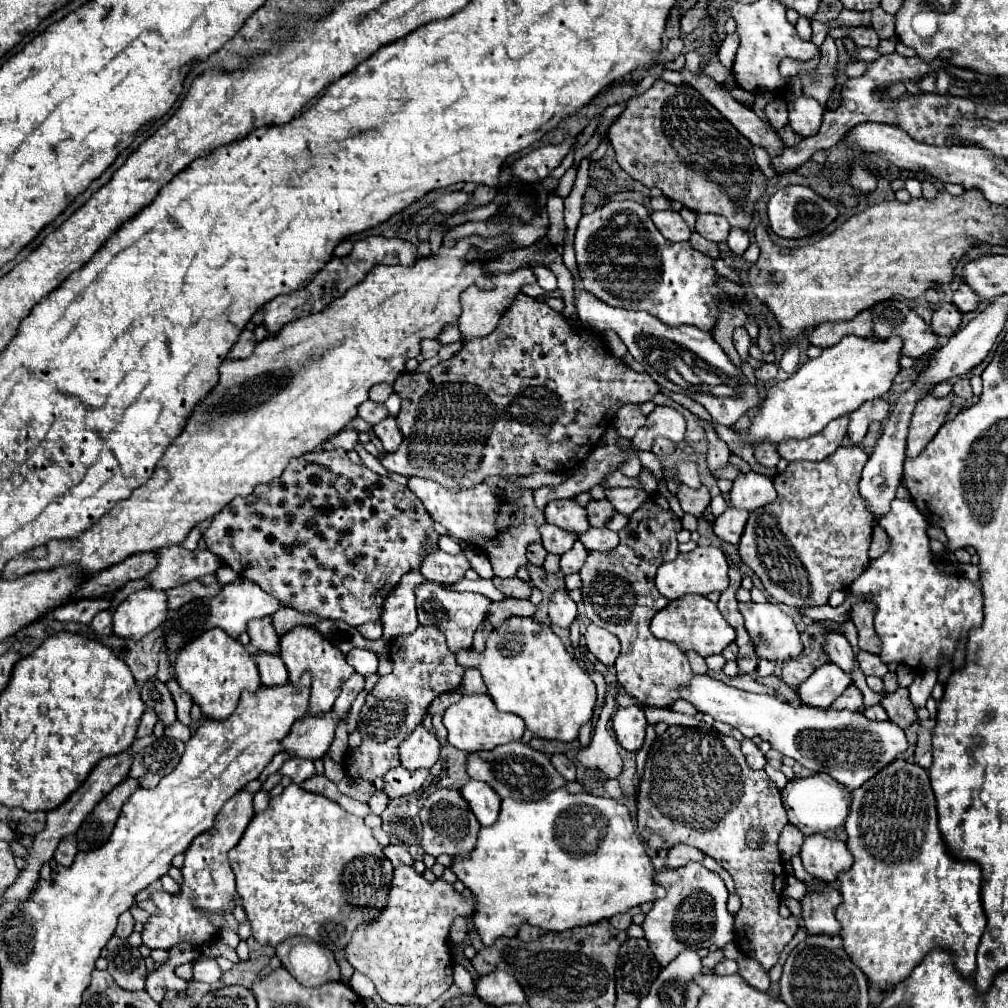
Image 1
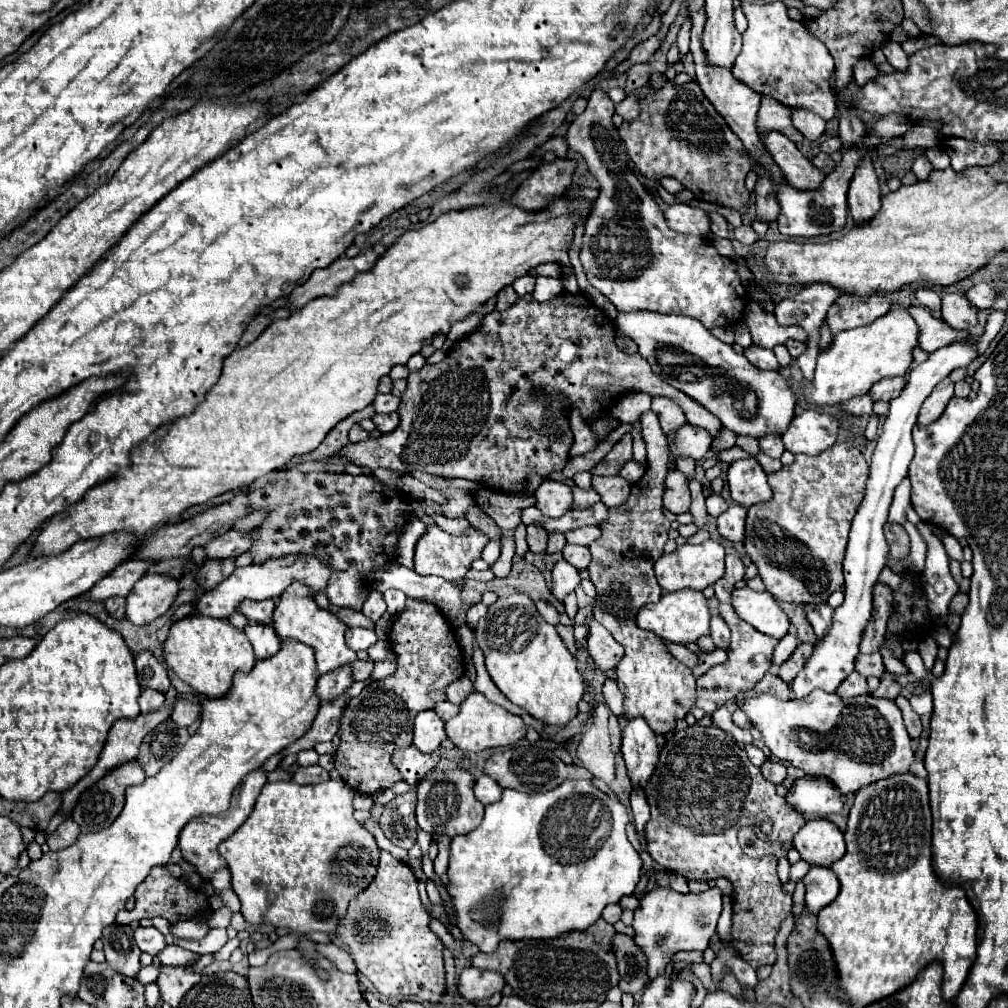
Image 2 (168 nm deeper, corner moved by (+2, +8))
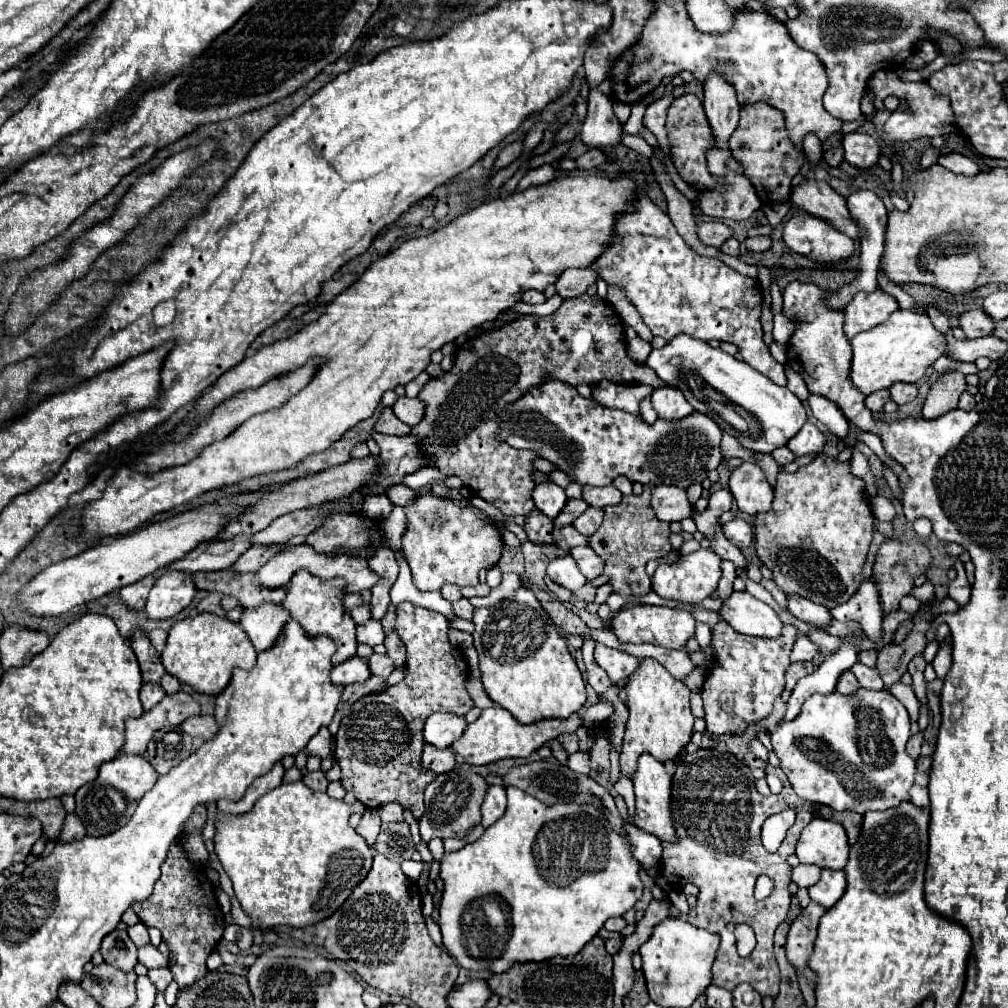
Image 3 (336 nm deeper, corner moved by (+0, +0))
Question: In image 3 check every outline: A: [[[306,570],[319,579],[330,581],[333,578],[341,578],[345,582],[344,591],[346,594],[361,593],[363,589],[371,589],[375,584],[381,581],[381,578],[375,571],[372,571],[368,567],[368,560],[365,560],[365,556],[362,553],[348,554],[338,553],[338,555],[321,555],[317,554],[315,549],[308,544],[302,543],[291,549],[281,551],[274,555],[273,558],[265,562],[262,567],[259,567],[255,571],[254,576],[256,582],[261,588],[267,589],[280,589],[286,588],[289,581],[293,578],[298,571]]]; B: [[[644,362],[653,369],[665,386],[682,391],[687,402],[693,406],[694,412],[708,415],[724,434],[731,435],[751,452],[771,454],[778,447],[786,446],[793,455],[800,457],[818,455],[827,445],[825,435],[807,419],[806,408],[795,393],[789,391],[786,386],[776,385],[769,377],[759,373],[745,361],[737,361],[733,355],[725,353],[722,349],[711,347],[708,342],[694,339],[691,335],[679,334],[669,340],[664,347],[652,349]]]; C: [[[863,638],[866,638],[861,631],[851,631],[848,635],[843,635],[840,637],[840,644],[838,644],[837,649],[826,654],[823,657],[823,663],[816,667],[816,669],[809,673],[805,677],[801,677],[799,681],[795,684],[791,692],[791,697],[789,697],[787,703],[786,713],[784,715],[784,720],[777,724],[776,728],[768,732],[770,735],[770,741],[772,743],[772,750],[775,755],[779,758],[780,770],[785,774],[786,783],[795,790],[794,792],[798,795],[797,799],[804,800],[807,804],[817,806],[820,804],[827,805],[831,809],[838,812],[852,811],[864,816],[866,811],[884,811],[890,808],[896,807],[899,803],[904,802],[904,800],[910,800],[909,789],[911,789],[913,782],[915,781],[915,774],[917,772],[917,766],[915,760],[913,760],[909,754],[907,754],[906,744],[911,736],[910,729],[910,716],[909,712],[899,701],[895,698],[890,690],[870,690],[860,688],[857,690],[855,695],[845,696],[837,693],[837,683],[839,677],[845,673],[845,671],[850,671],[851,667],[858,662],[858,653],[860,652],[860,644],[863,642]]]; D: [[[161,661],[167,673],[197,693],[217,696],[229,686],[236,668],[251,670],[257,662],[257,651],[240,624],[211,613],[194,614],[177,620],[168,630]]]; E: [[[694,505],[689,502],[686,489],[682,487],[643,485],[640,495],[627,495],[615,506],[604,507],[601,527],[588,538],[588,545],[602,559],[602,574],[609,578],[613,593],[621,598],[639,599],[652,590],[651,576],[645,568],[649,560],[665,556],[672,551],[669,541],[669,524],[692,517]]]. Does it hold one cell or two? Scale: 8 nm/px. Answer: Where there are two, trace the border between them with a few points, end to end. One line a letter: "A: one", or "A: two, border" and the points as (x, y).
A: one
B: two, border (807, 419), (797, 432), (786, 445)
C: two, border (836, 690), (826, 694), (815, 692), (802, 703), (794, 718), (784, 720)
D: one
E: two, border (654, 486), (649, 499), (650, 507), (661, 521), (669, 523)

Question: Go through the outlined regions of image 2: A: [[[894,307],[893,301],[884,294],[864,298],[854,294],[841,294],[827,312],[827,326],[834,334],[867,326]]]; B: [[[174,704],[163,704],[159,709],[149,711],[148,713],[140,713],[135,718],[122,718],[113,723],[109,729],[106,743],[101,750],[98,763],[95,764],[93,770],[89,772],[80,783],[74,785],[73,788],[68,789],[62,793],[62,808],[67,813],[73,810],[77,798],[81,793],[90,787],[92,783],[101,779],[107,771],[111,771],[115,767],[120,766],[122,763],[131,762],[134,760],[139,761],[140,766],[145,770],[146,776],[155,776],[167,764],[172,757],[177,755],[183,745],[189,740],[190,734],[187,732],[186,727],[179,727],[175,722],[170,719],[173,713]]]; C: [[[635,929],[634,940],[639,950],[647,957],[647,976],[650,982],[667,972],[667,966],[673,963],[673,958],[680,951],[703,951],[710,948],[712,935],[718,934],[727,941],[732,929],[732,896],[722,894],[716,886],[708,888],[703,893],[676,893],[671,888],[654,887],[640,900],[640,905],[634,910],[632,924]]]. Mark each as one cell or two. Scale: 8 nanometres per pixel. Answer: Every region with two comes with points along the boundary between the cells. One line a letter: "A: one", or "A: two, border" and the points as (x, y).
A: one
B: two, border (169, 718), (157, 724), (142, 739), (136, 759)
C: two, border (722, 894), (721, 911), (715, 927), (716, 933)

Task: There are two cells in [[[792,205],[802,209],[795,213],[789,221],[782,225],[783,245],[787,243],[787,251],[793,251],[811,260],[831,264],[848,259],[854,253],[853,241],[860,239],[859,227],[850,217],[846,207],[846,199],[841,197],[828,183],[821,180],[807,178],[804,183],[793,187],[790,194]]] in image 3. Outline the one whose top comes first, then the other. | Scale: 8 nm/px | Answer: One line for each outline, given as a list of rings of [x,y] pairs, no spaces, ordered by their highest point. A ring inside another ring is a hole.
[[[807,178],[804,183],[793,187],[790,197],[795,207],[825,219],[827,223],[854,240],[860,239],[861,232],[850,217],[846,199],[825,181]]]
[[[801,211],[782,225],[783,245],[811,260],[831,264],[848,259],[854,253],[854,239],[825,221]]]

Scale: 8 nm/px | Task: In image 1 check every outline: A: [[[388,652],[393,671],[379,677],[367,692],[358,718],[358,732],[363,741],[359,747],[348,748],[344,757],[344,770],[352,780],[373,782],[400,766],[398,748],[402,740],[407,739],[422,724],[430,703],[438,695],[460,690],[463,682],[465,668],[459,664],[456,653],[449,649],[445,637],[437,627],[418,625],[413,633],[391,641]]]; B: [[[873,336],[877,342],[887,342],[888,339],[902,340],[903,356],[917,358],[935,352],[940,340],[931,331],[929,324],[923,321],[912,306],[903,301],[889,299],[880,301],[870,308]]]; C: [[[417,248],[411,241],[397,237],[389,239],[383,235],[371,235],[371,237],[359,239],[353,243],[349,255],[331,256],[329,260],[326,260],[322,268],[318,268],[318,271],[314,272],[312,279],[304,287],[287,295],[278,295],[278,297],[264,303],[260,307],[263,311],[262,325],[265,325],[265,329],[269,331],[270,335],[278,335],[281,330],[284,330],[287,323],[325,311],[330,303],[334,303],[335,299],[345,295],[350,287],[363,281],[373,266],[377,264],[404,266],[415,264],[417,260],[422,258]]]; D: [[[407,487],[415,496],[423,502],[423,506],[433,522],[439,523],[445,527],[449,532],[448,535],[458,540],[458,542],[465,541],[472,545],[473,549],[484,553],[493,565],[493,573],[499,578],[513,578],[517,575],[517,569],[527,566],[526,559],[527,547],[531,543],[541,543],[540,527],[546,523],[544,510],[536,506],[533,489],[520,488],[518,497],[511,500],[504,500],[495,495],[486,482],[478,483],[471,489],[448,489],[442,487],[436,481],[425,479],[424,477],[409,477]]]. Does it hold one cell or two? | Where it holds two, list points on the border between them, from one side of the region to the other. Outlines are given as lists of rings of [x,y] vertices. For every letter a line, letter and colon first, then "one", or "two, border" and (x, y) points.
A: one
B: one
C: one
D: one

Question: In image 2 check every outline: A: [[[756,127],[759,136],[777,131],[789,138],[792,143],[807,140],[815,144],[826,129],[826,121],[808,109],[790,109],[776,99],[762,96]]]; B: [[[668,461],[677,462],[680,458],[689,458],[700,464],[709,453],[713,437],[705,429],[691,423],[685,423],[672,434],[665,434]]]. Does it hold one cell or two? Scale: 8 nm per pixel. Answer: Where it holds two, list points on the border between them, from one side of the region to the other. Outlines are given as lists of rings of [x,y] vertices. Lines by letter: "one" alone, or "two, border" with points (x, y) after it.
A: two, border (792, 109), (790, 114), (792, 125), (804, 139)
B: one

